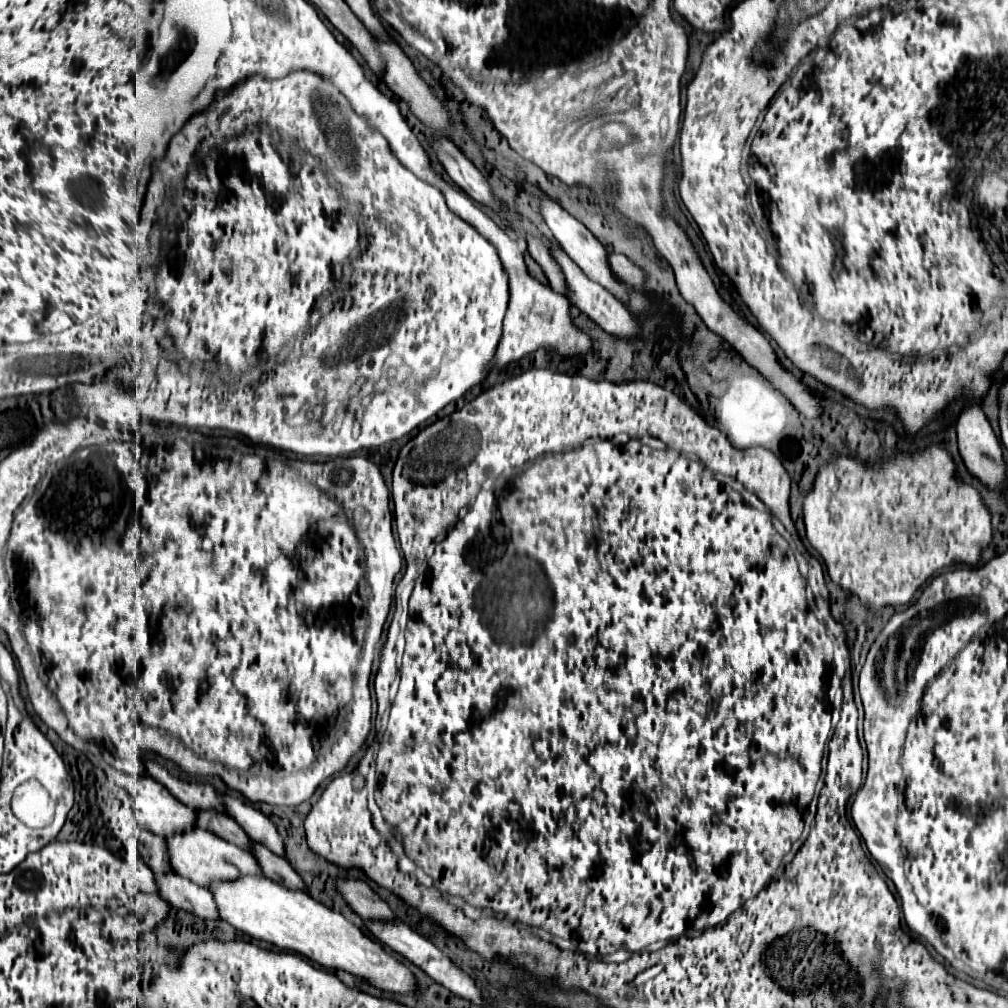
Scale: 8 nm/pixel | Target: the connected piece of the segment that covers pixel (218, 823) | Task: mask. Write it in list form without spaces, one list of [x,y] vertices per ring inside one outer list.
[[[199,811],[199,827],[207,827],[209,831],[215,831],[219,837],[225,841],[247,849],[251,845],[251,839],[245,835],[243,827],[229,815],[219,813],[219,811]]]

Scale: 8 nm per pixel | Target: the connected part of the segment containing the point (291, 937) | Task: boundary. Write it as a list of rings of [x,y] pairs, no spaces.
[[[243,877],[237,881],[219,883],[211,889],[211,893],[219,907],[221,919],[253,939],[305,955],[307,959],[327,969],[343,969],[355,977],[369,981],[381,991],[397,995],[419,993],[417,979],[407,965],[391,957],[379,941],[363,935],[361,929],[347,921],[341,913],[327,909],[303,891],[291,891],[267,877]]]

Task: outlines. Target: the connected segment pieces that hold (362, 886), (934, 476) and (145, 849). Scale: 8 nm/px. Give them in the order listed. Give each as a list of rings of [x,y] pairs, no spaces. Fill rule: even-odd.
[[[339,881],[337,883],[341,895],[351,905],[351,909],[363,919],[363,921],[391,921],[395,919],[395,913],[389,909],[389,905],[369,889],[363,881]]]
[[[841,443],[839,445],[839,459],[835,463],[823,463],[821,469],[819,469],[819,475],[815,479],[815,485],[811,489],[811,493],[805,497],[805,527],[807,527],[807,537],[811,541],[811,545],[819,551],[825,567],[827,567],[827,573],[831,575],[831,579],[855,593],[857,597],[861,597],[871,609],[881,609],[885,605],[905,605],[913,599],[913,593],[917,591],[917,587],[935,571],[943,569],[943,567],[949,567],[949,565],[967,564],[968,566],[975,567],[980,563],[980,557],[983,550],[989,545],[993,538],[992,529],[992,515],[988,508],[981,503],[979,499],[979,493],[971,487],[971,485],[963,485],[959,481],[955,481],[955,463],[951,459],[951,455],[945,451],[945,449],[939,449],[939,447],[933,447],[929,449],[927,453],[921,453],[921,455],[899,455],[895,461],[887,461],[883,463],[883,467],[879,471],[871,471],[865,463],[855,463],[855,459],[849,453],[849,447],[847,443]]]
[[[141,831],[139,851],[153,873],[171,873],[171,865],[167,865],[167,843],[163,837],[153,835],[149,831]]]

